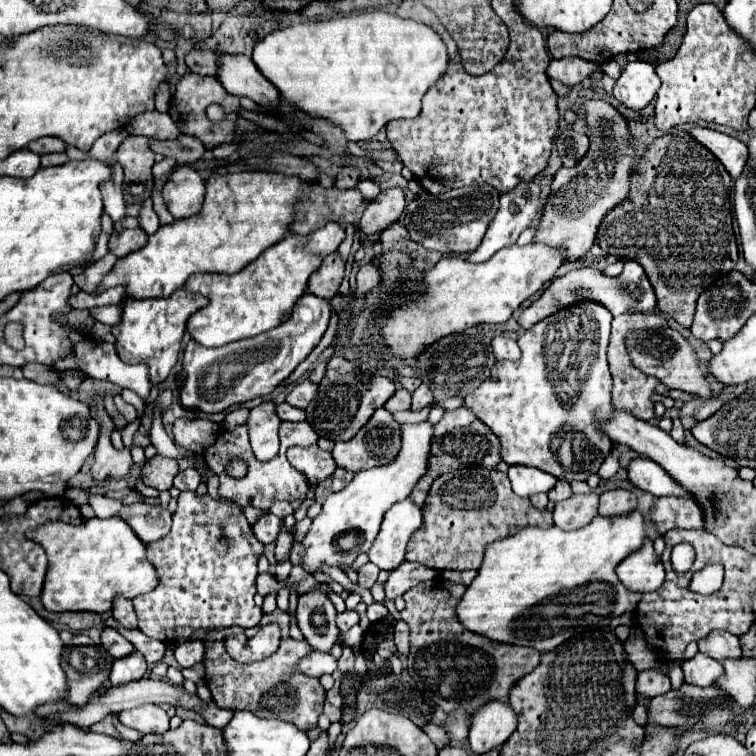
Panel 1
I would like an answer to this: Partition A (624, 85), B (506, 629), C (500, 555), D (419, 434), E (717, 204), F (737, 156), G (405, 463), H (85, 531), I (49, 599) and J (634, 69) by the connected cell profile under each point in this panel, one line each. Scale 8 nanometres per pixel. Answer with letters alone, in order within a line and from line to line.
A J
B C
D G
E
F
H I

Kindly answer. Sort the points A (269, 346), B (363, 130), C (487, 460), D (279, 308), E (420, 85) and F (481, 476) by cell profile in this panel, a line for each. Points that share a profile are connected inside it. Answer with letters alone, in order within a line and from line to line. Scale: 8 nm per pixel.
A
B E
C
D
F

